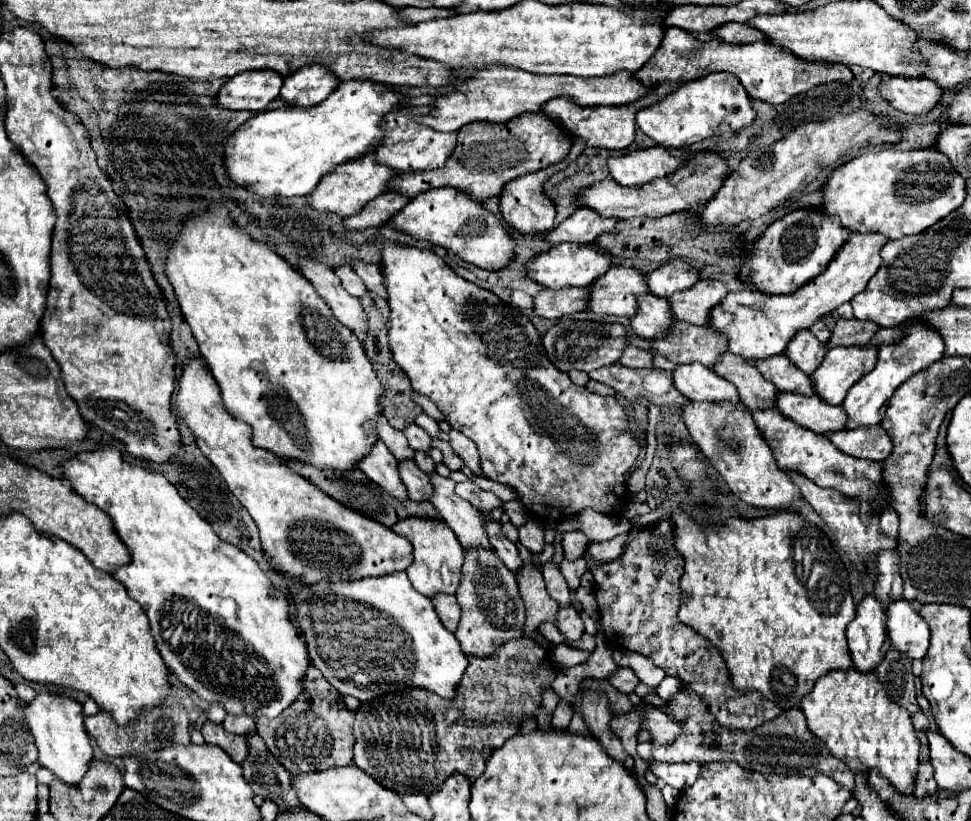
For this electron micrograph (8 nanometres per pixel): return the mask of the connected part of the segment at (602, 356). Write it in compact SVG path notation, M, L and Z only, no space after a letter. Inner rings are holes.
M561 320L555 326L547 330L543 336L543 346L547 350L549 360L561 370L583 370L591 372L601 366L615 364L625 346L627 346L627 330L623 324L605 324L605 322L593 322L593 320Z

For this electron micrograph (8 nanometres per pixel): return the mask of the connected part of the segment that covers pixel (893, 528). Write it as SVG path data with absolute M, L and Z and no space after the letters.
M893 508L883 510L883 512L881 512L881 522L879 522L879 526L881 526L881 532L883 532L883 534L897 538L897 532L899 532L899 516L897 516L897 512L895 512Z

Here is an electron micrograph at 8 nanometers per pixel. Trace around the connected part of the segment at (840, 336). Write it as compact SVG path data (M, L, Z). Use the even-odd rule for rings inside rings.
M857 318L837 320L837 326L825 346L833 348L839 344L867 344L877 330L879 326L875 326L873 322L861 322Z

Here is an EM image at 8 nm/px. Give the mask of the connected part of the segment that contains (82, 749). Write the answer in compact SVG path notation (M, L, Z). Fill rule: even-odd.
M37 692L37 696L23 706L25 722L35 738L35 746L39 748L39 764L49 768L57 778L73 784L81 780L87 772L87 766L93 758L93 750L83 726L83 706L71 696L57 692Z

